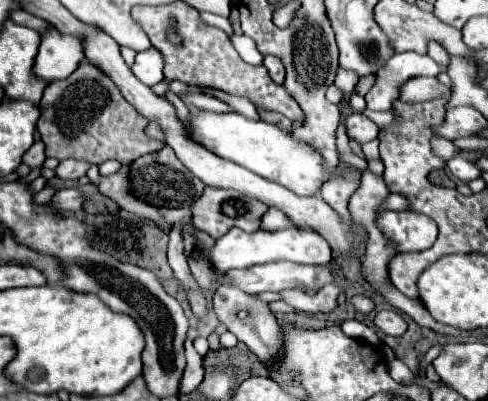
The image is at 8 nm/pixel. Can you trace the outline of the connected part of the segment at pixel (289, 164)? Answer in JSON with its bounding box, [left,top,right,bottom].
[184,111,338,195]

